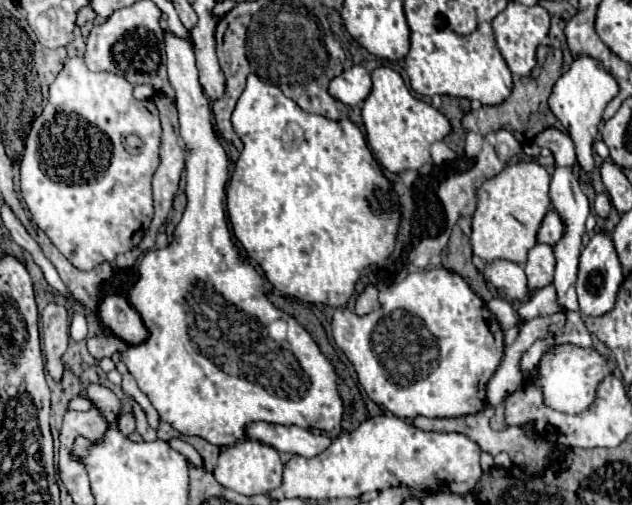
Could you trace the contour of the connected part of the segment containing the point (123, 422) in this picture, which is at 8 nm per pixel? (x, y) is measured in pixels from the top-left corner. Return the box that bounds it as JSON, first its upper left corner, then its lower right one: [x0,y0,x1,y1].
[118,413,136,435]

